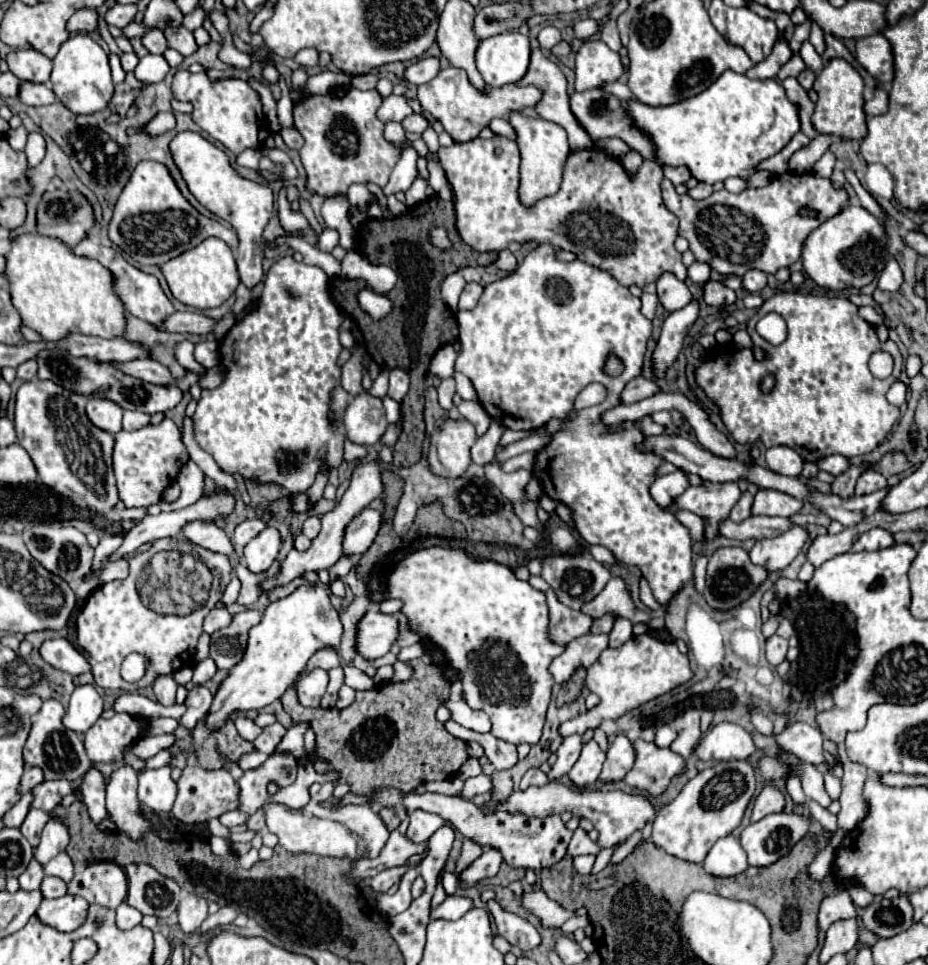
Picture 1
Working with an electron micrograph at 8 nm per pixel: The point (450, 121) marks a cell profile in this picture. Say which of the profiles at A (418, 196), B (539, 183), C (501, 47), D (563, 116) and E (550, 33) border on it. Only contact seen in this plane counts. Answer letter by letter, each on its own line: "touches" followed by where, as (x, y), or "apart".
A: apart
B: touches (514, 112)
C: touches (501, 86)
D: touches (537, 88)
E: apart

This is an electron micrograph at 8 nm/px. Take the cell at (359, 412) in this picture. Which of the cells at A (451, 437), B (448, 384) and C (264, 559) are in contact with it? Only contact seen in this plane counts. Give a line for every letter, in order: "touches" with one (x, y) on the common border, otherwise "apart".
A: apart
B: apart
C: apart

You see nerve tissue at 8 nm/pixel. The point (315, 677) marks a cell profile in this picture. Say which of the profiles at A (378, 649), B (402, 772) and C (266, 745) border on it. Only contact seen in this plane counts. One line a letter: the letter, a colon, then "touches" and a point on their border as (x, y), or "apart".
A: apart
B: touches (309, 707)
C: apart

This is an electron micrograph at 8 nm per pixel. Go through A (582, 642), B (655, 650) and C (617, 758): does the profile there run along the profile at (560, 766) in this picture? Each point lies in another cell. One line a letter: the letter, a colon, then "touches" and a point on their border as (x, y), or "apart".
A: apart
B: touches (572, 734)
C: apart

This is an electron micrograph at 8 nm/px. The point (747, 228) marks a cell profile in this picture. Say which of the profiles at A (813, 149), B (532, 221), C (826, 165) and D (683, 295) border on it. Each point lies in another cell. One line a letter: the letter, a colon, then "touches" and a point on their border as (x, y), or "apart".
A: touches (800, 172)
B: touches (667, 207)
C: touches (820, 176)
D: apart

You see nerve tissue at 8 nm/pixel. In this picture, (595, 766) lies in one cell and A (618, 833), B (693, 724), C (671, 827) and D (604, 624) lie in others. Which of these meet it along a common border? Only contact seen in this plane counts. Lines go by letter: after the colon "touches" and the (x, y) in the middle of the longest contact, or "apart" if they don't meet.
A: touches (582, 787)
B: apart
C: apart
D: apart

